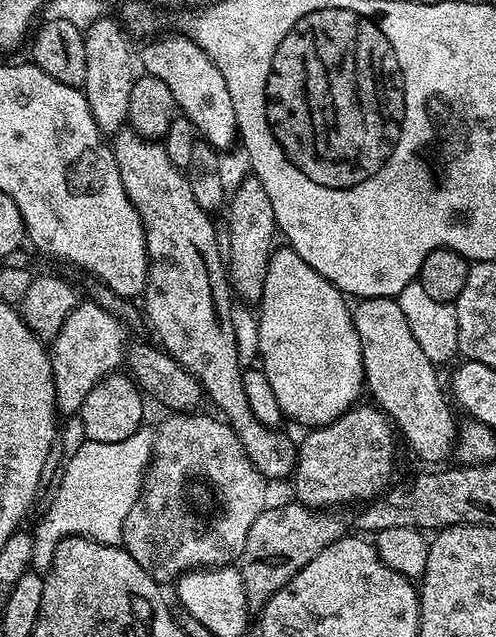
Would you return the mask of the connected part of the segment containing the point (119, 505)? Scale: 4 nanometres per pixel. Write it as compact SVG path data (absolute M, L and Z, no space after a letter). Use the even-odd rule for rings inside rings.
M141 429L126 437L126 441L117 443L81 442L81 447L69 457L60 475L60 488L44 520L34 528L31 570L47 575L52 568L56 547L72 535L81 535L111 547L123 544L126 513L134 509L134 501L144 489L144 474L152 460L152 436L151 430Z

